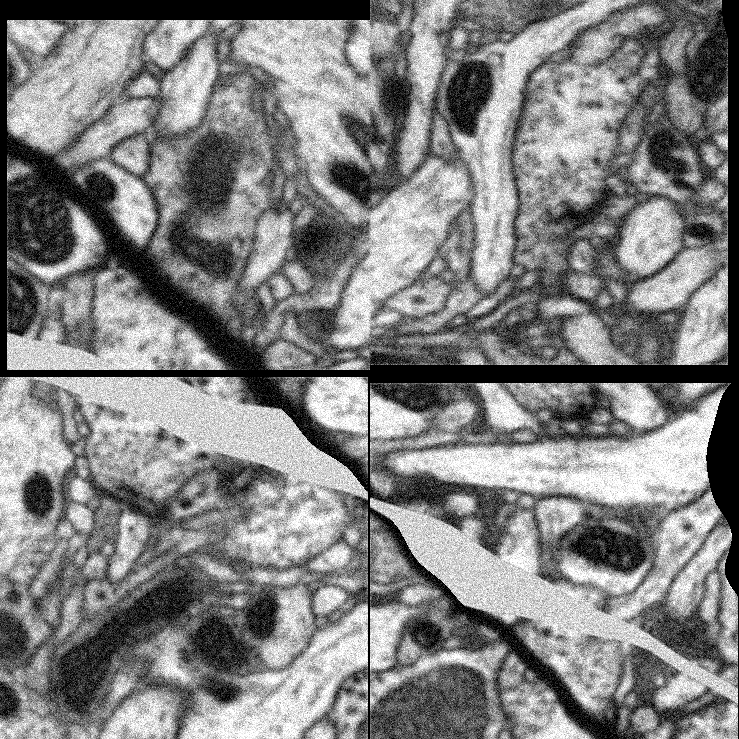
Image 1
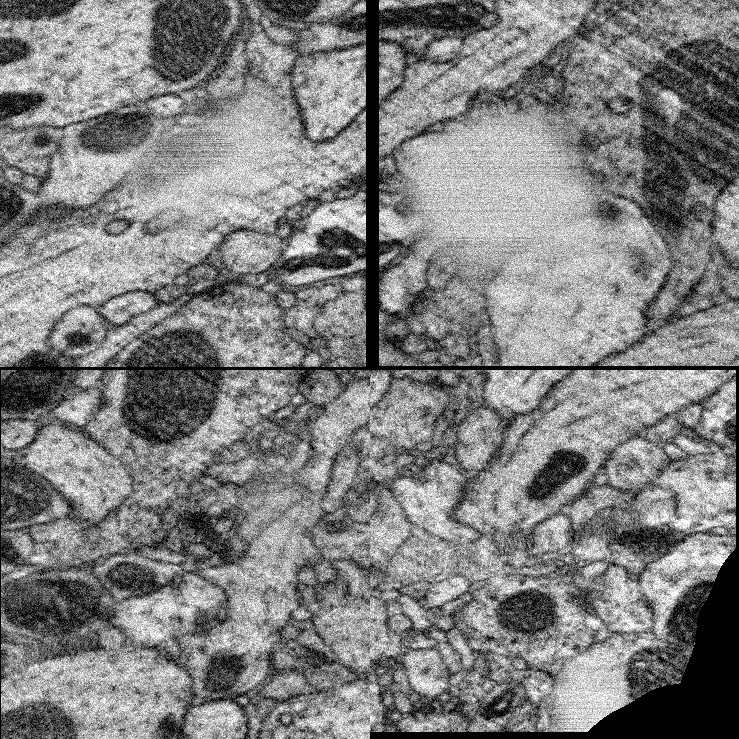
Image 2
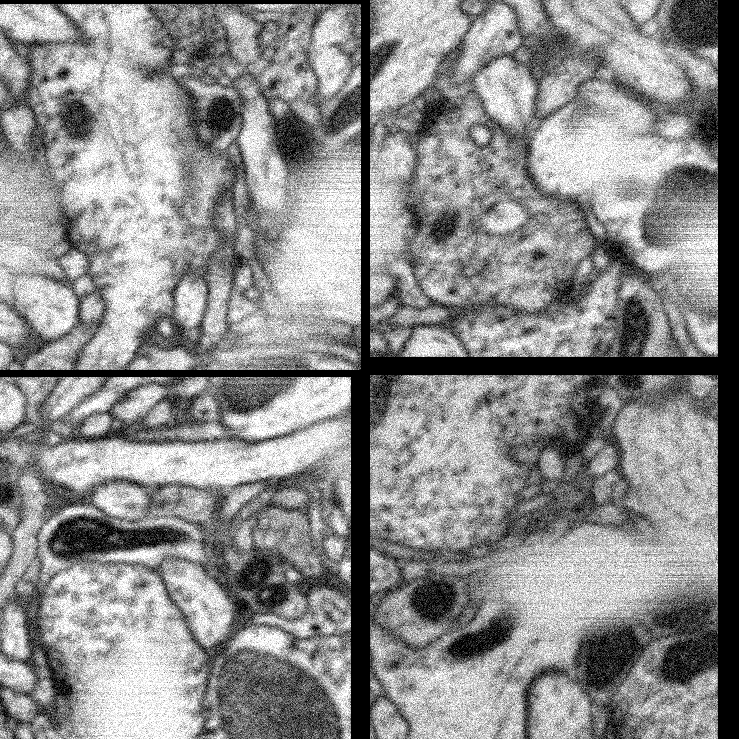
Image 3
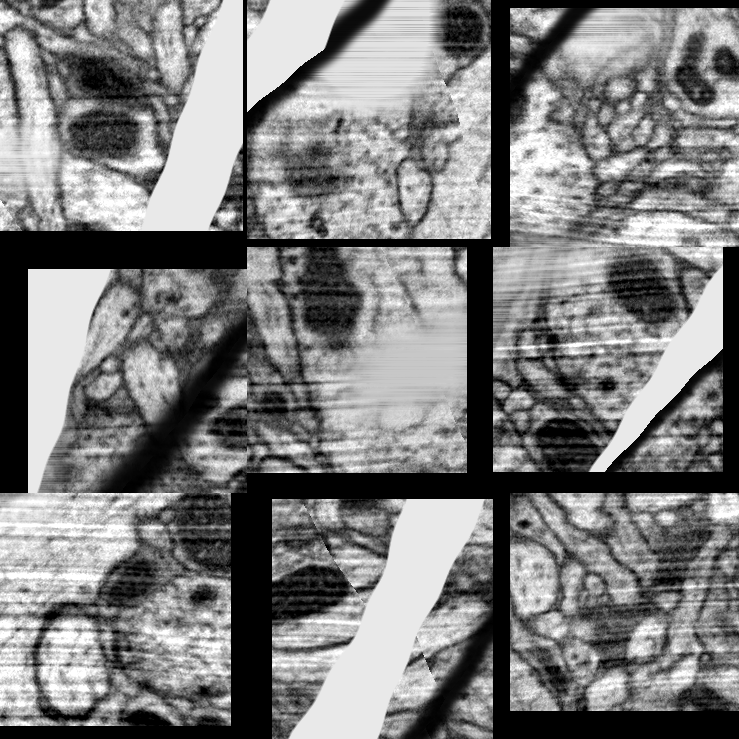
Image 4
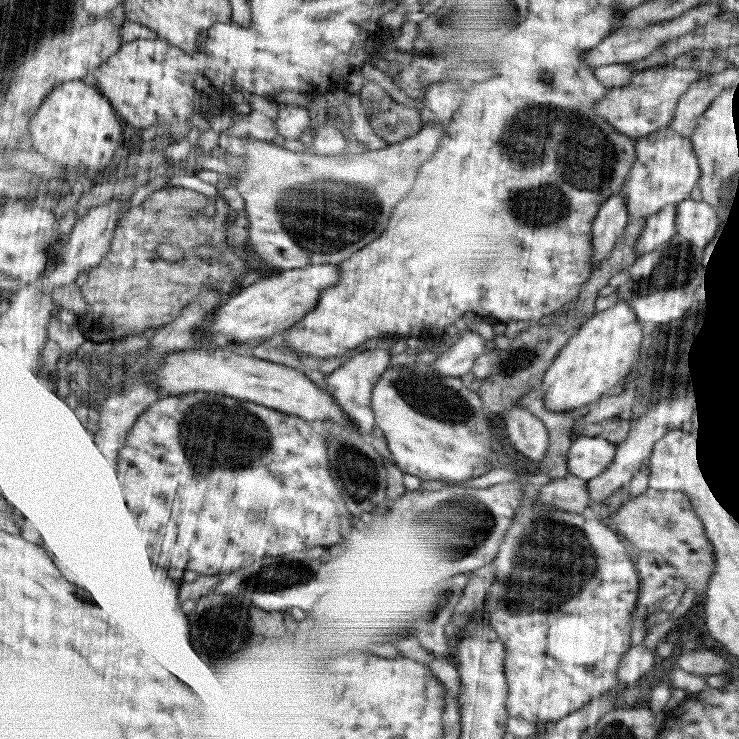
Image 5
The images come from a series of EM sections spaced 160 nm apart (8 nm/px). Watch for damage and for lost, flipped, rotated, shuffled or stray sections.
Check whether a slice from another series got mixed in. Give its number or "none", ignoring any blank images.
2

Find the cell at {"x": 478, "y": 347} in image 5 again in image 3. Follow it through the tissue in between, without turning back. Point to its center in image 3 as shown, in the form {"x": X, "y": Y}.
{"x": 191, "y": 297}

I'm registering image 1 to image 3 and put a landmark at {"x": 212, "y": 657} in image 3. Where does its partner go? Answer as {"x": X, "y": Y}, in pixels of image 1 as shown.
{"x": 488, "y": 675}

